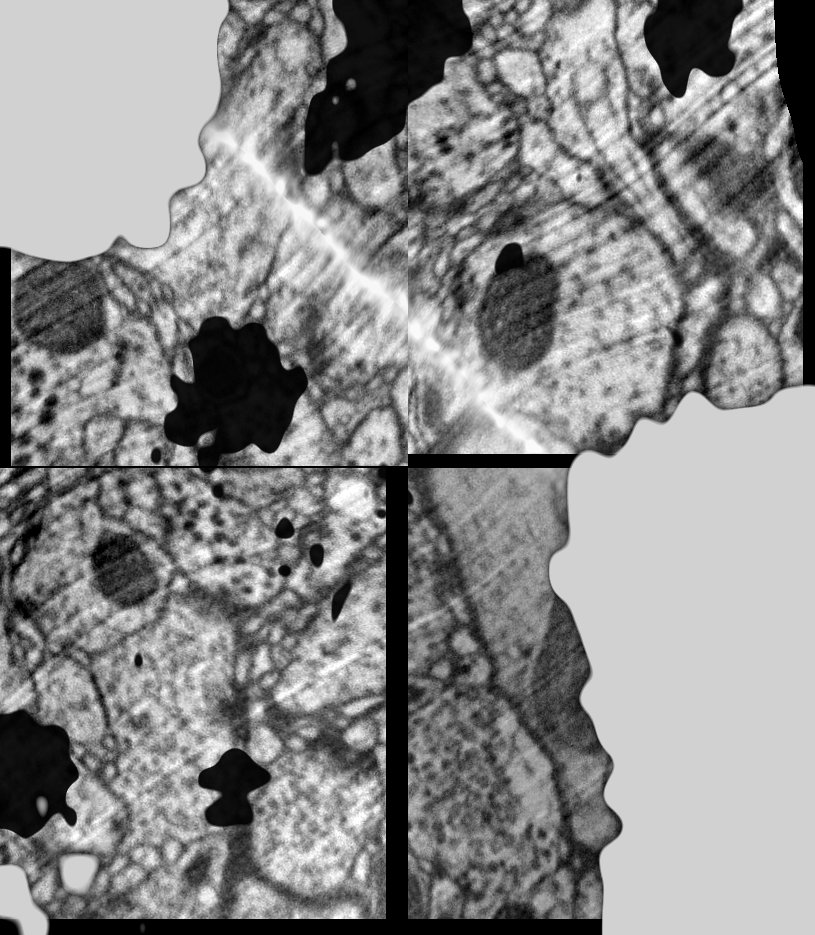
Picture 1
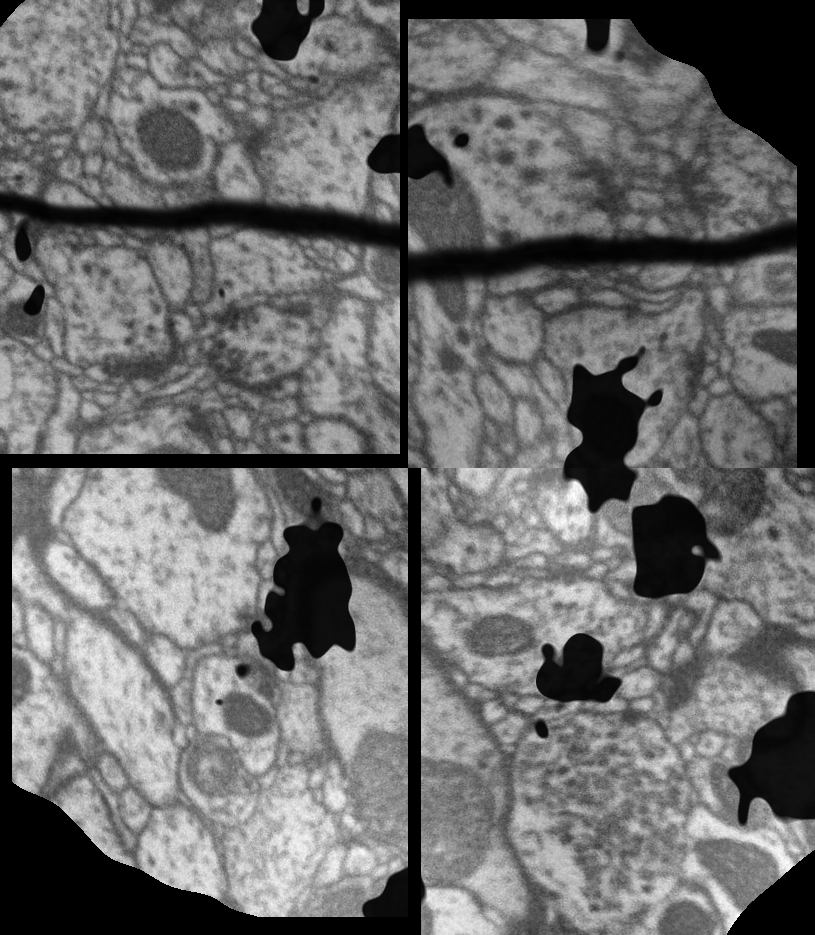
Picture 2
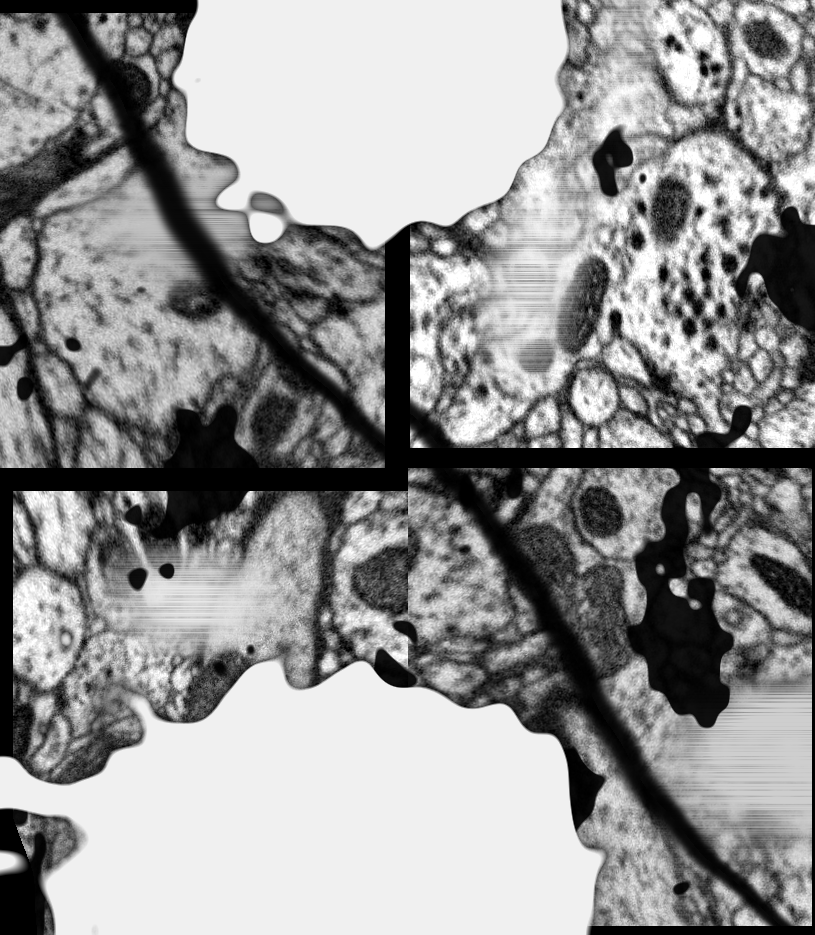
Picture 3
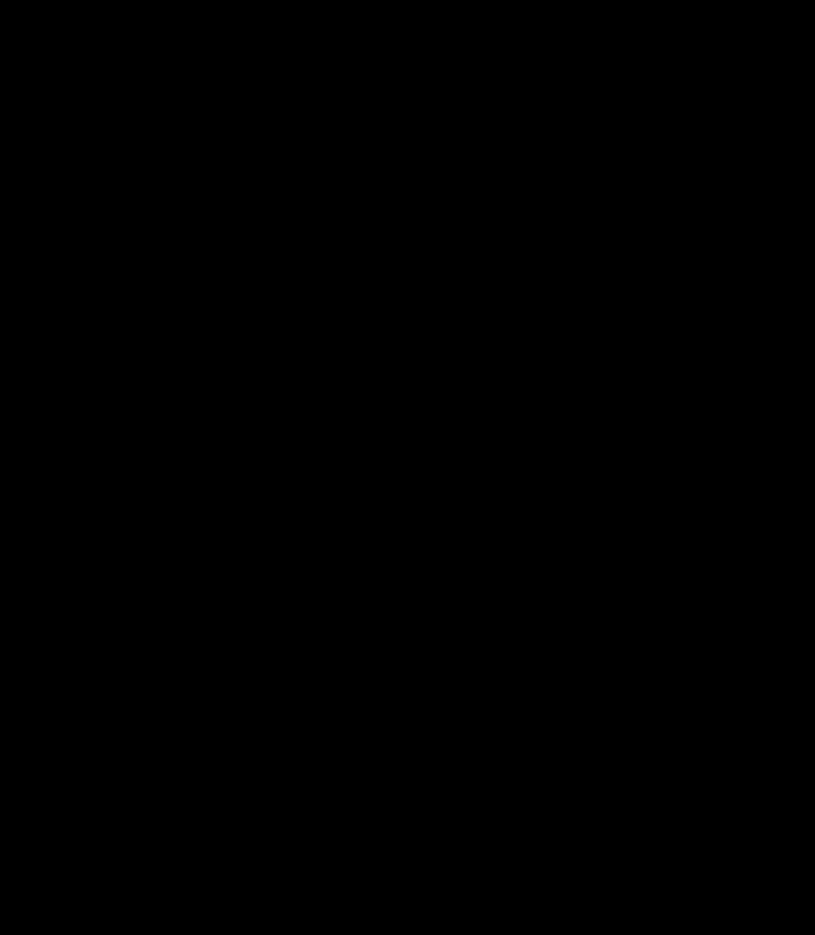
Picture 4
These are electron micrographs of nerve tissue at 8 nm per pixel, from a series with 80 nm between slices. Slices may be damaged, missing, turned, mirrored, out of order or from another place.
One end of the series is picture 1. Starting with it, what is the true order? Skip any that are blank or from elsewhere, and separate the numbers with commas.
1, 2, 3

